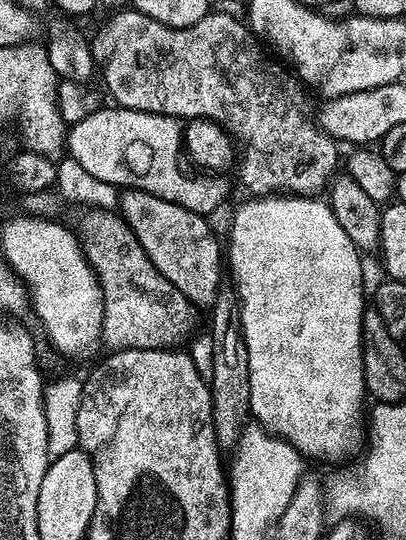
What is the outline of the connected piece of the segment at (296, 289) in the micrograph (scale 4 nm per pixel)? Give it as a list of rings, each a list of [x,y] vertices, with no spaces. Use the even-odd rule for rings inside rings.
[[[274,194],[260,198],[249,198],[233,212],[233,221],[229,224],[229,244],[227,240],[227,264],[233,267],[232,287],[236,291],[241,308],[241,332],[247,348],[250,362],[250,413],[252,419],[274,436],[290,443],[305,458],[314,456],[317,460],[341,460],[363,436],[363,416],[361,407],[367,401],[365,391],[365,367],[361,346],[361,319],[367,307],[367,288],[365,292],[365,272],[361,269],[362,253],[347,238],[339,218],[335,218],[332,208],[324,199],[312,196],[291,196]]]

